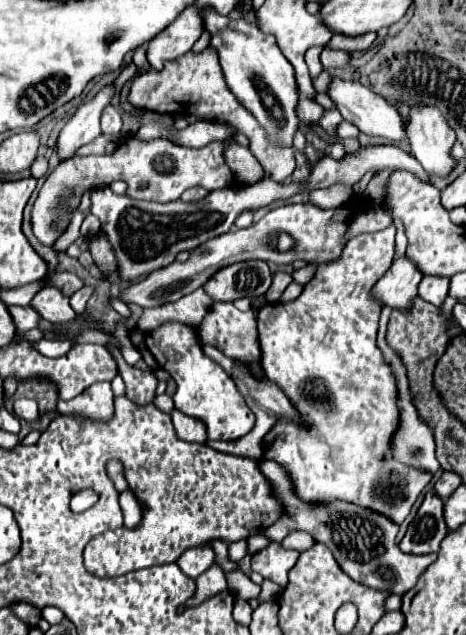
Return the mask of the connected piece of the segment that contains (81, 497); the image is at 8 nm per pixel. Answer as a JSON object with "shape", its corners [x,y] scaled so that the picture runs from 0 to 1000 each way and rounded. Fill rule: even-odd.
{"shape":[[[197,770],[161,775],[152,784],[152,803],[159,808],[176,808],[202,797],[212,787],[212,780]]]}

